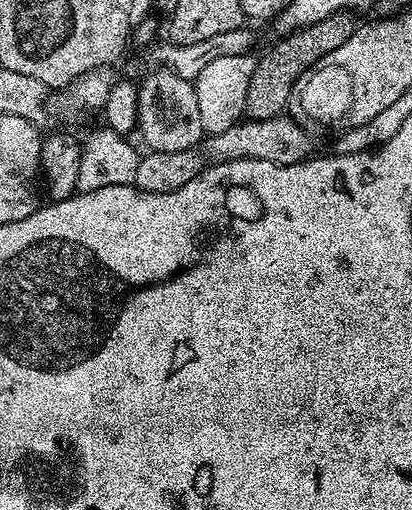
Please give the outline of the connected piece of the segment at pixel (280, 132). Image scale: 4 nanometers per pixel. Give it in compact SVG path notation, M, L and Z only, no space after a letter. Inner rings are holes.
M288 115L271 117L265 121L251 119L241 120L221 134L205 136L193 149L180 151L148 151L141 156L138 165L138 175L135 179L137 189L147 193L169 193L178 191L190 183L210 165L221 165L242 159L258 159L273 161L279 165L292 165L313 156L312 137L296 121L291 121Z

